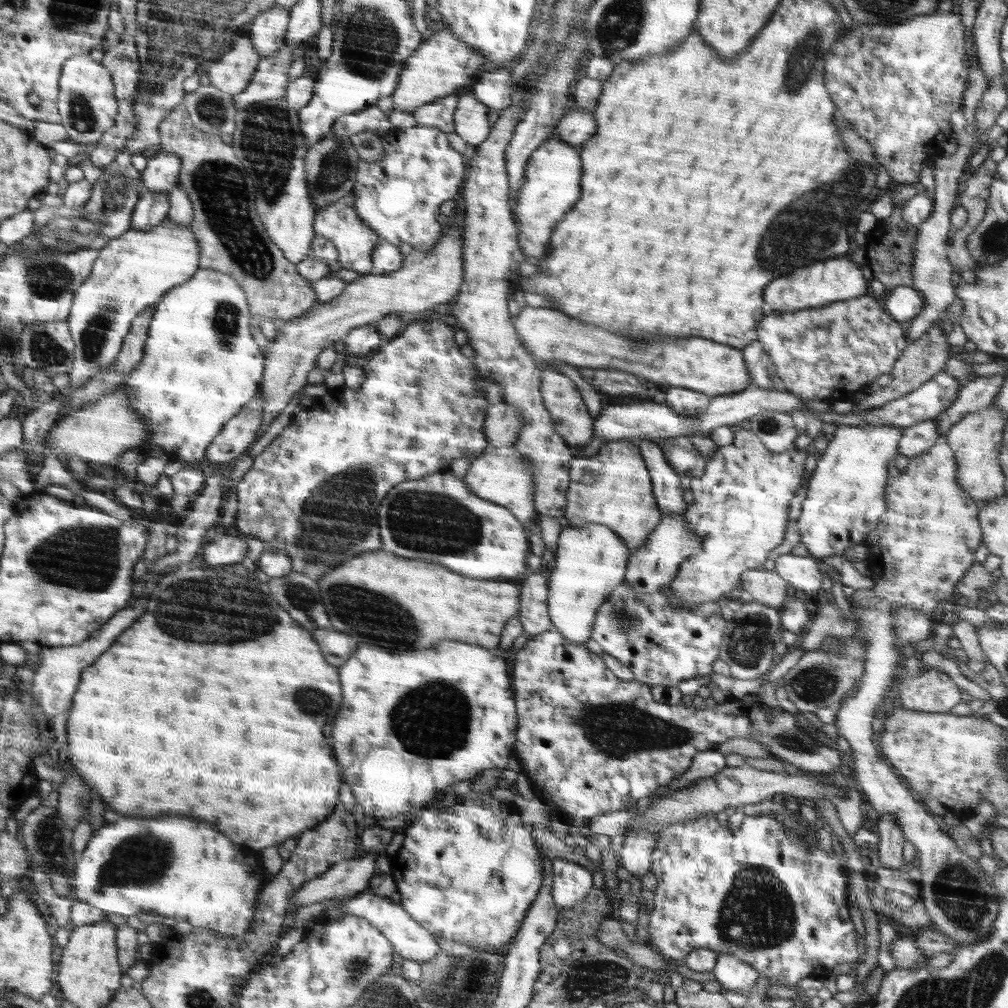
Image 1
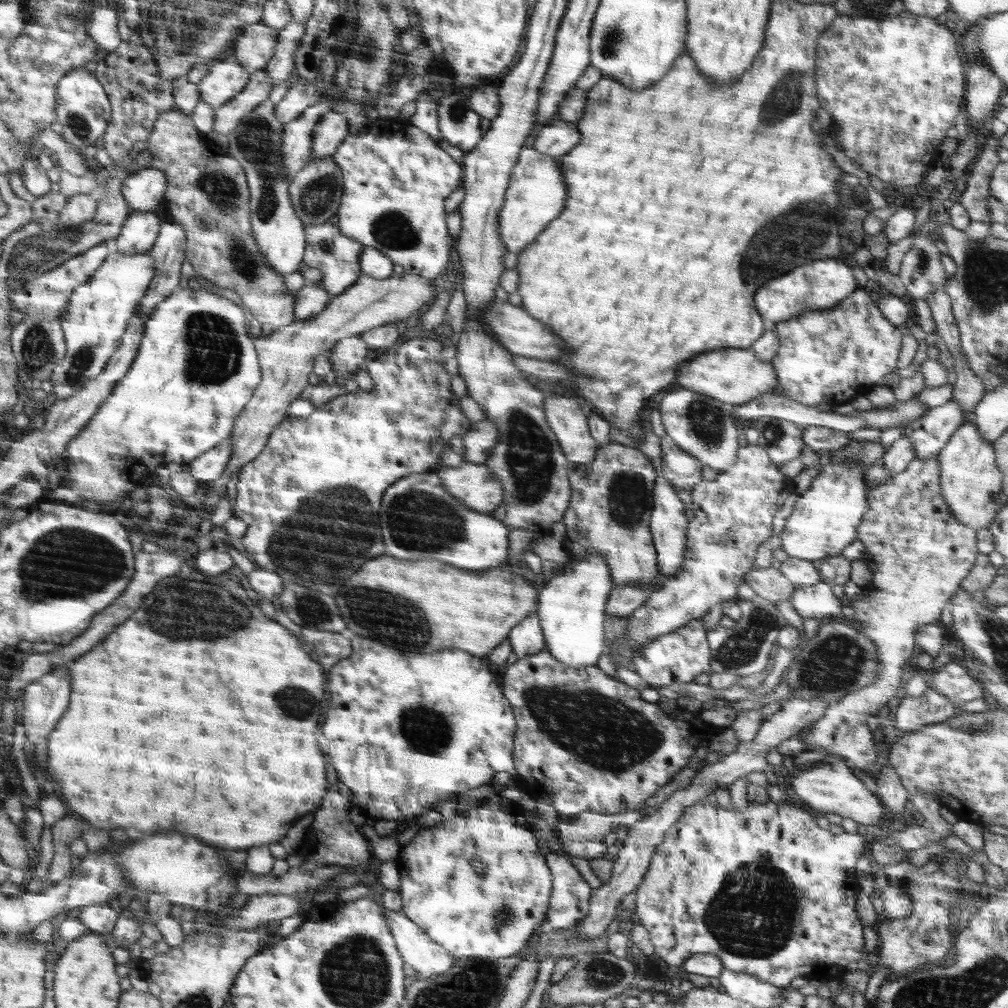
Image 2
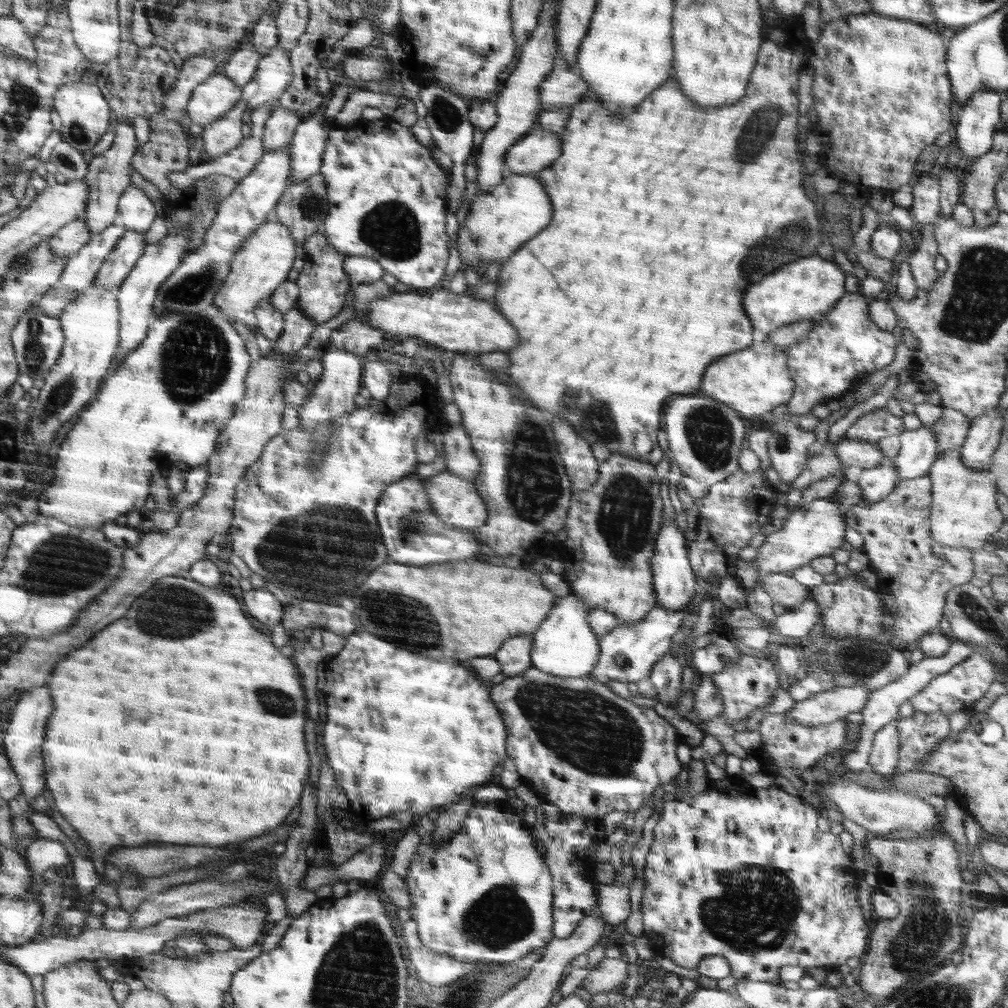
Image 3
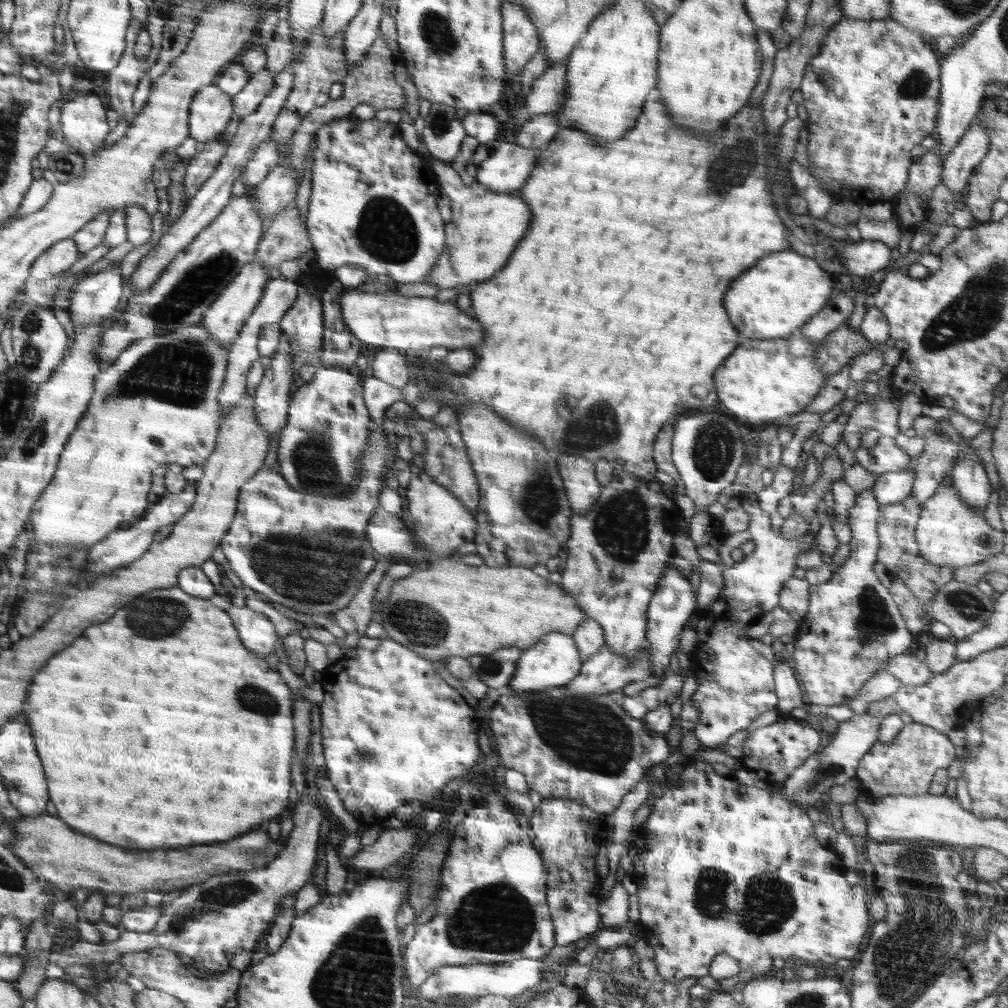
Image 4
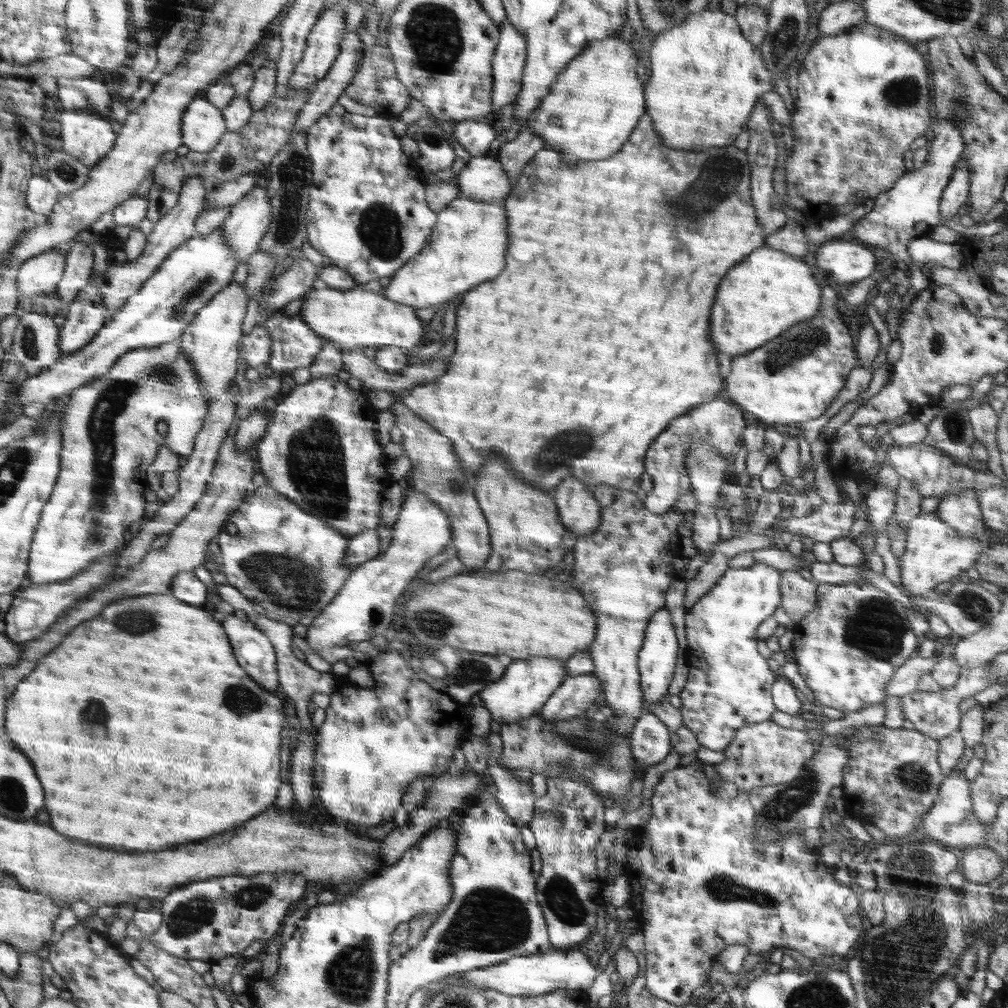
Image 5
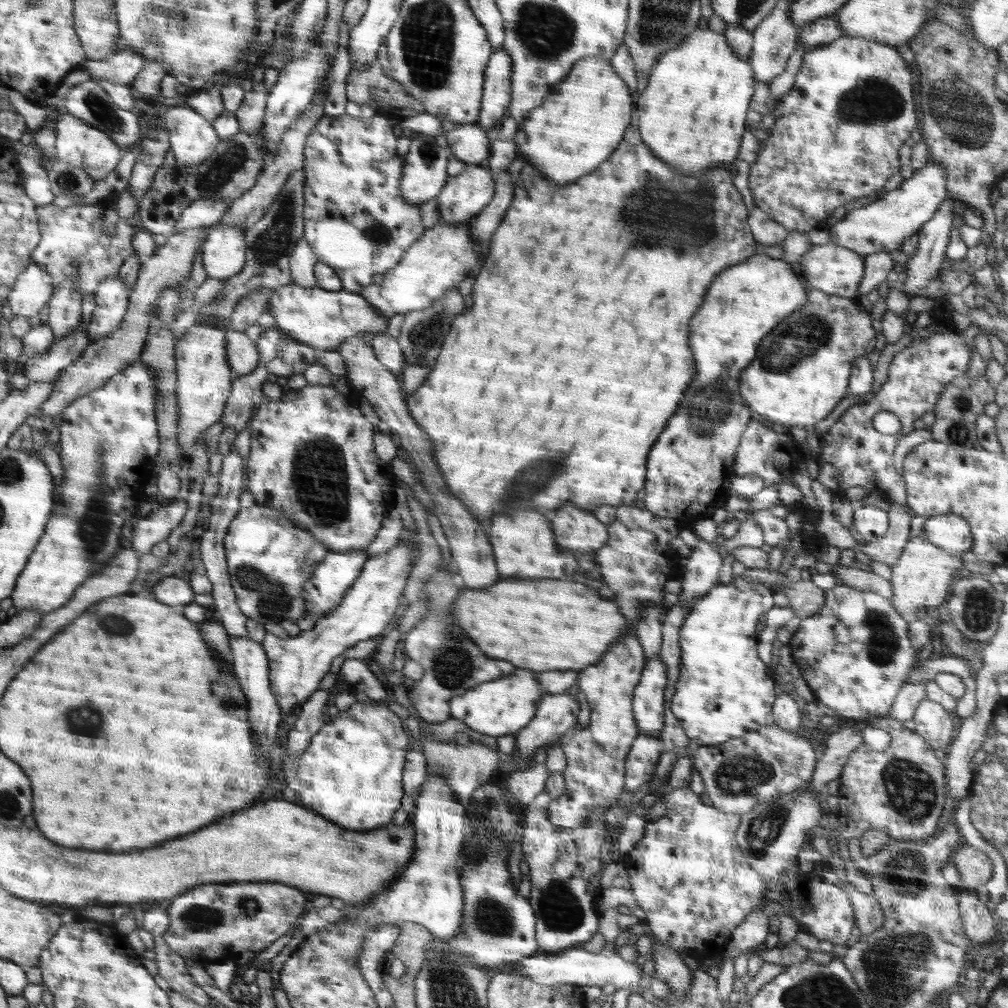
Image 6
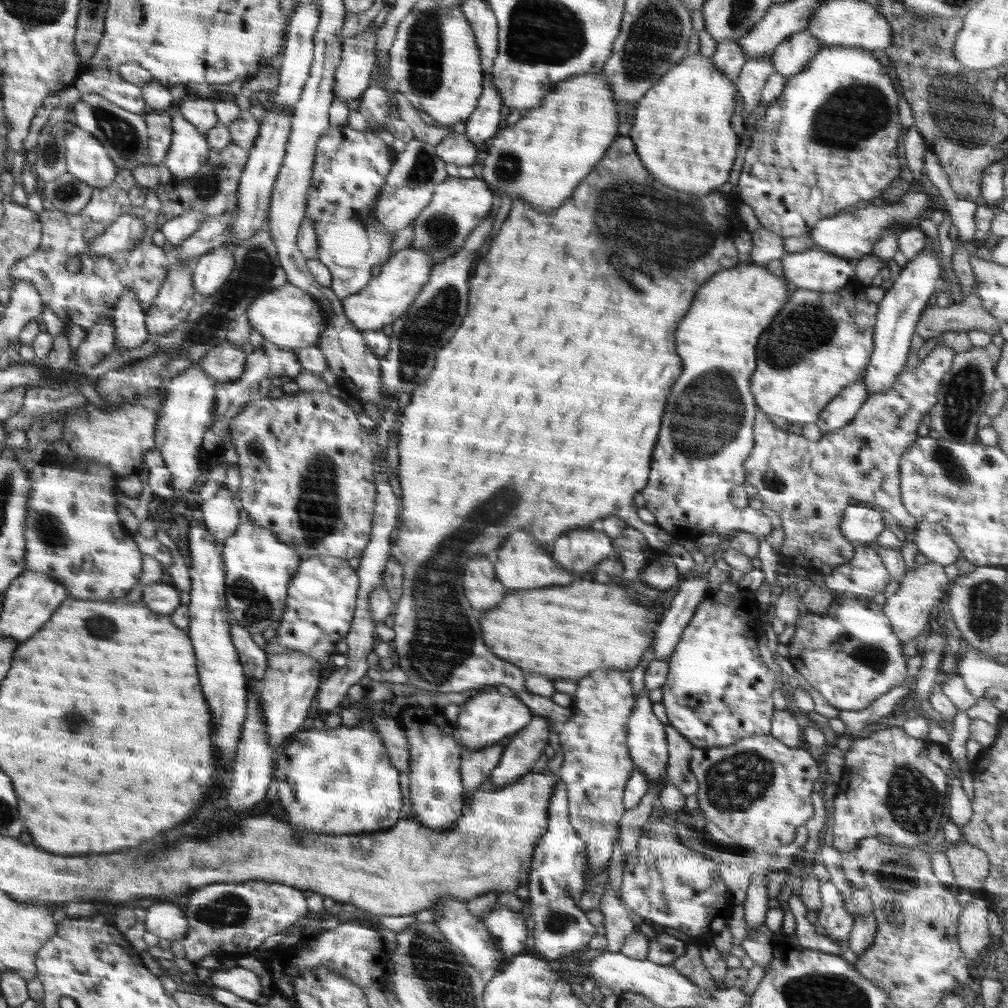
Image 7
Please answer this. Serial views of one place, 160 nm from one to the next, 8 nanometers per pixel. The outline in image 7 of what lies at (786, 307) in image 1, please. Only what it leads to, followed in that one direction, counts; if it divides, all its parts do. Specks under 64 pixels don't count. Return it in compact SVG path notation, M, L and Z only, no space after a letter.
M737 265L735 268L714 274L710 280L706 281L698 289L698 292L696 292L694 302L692 302L692 306L690 306L690 312L688 312L688 314L682 318L682 322L678 324L678 330L676 330L676 354L682 358L682 374L680 374L680 378L674 382L672 390L670 390L670 394L668 394L668 398L666 398L664 416L660 425L655 449L652 451L649 478L646 486L640 491L640 494L644 496L644 500L646 501L645 507L654 514L656 524L682 543L685 541L696 541L701 535L707 533L710 535L732 535L741 530L742 532L749 532L760 538L766 536L772 530L771 520L761 510L754 510L749 506L744 508L734 506L730 500L730 493L733 488L744 484L743 464L751 453L752 448L754 448L755 434L753 433L753 426L758 406L750 390L750 381L754 370L756 370L756 342L758 342L758 336L767 329L772 319L778 314L778 311L784 306L788 298L790 298L793 289L791 284L786 282L784 278L773 276L768 272L768 269L764 265Z

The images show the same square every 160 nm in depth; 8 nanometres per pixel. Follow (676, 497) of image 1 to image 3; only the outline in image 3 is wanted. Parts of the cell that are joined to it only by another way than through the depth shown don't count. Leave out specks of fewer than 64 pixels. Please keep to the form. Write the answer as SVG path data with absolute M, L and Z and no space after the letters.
M663 515L658 536L655 542L654 556L652 556L653 587L656 603L665 608L666 612L678 612L689 606L695 596L695 590L699 586L698 578L693 573L686 547L684 535L678 529L676 521Z

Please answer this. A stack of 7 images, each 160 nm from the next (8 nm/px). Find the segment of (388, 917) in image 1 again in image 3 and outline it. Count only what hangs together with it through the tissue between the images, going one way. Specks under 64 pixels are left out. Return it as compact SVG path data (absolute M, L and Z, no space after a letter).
M408 919L402 922L402 932L406 944L406 956L414 968L414 975L422 980L421 984L446 986L464 978L466 974L474 974L478 968L474 964L460 962L453 957L436 953L424 946L417 933L417 922Z

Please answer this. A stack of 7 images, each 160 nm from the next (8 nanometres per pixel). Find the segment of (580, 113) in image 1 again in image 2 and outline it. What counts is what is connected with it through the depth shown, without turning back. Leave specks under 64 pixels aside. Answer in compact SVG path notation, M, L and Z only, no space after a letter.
M557 120L542 127L528 144L540 154L563 156L580 142L576 123Z

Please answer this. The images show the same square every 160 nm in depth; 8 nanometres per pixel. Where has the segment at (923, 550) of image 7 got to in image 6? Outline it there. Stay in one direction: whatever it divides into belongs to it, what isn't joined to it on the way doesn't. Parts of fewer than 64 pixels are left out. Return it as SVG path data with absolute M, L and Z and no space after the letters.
M939 514L924 522L924 536L946 552L963 553L972 546L968 523L957 514Z

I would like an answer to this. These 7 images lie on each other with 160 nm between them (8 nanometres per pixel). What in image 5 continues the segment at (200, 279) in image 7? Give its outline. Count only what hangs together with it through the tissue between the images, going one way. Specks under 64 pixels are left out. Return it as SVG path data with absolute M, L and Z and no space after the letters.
M268 182L252 189L232 206L230 216L220 226L226 243L240 263L246 263L259 250L259 243L272 222L272 207L268 199Z

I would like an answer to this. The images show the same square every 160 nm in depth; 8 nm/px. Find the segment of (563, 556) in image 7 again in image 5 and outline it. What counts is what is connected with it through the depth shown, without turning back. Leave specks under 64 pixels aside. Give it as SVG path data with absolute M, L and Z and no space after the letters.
M566 478L552 492L558 509L558 516L566 530L569 530L576 537L588 536L597 531L601 519L601 506L595 499L592 489L586 488L580 480L576 478Z

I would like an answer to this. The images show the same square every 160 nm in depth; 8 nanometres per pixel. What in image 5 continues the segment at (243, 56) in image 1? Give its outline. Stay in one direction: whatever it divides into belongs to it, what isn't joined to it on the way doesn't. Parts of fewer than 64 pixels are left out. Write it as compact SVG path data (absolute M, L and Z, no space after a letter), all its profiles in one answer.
M205 95L195 98L183 114L183 145L190 151L212 150L227 131L221 110L207 100Z

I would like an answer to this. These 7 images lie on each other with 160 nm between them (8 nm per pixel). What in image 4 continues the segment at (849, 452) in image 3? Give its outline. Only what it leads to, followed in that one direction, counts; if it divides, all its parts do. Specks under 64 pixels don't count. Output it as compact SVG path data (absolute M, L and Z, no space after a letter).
M888 435L881 436L871 448L859 446L859 449L852 453L855 462L877 476L907 470L913 462L913 457L896 444L895 437Z

